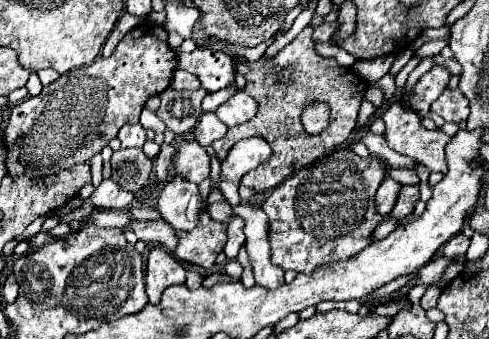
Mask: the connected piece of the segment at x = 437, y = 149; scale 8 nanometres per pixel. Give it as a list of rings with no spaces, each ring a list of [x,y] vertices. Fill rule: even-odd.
[[[396,100],[382,114],[382,118],[386,122],[384,138],[398,154],[426,164],[432,172],[448,172],[444,146],[450,142],[450,136],[446,136],[442,130],[424,130],[416,114],[408,114],[408,110],[400,106],[400,100]]]

